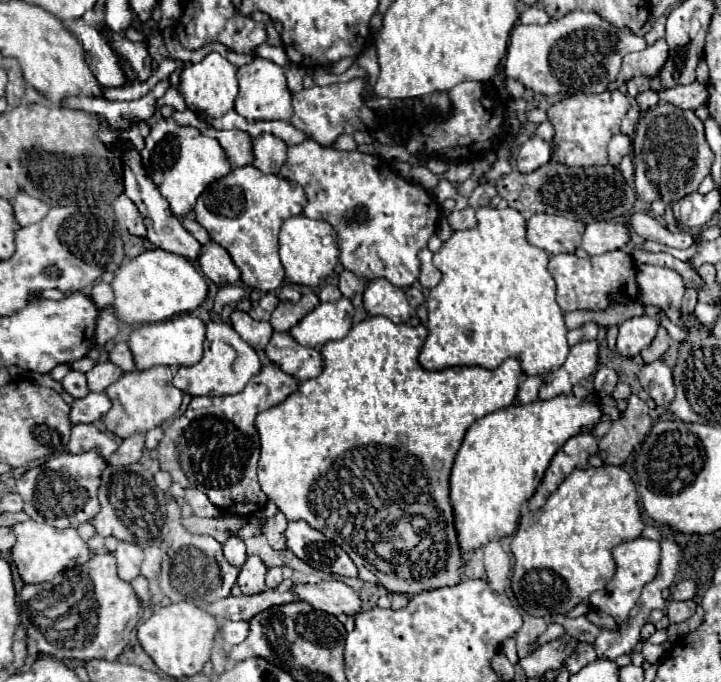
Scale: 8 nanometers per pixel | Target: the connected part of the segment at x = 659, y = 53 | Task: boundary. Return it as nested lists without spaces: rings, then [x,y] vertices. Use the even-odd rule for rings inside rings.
[[[659,39],[643,51],[625,55],[617,79],[614,83],[609,84],[608,90],[619,89],[633,77],[656,76],[663,67],[663,63],[667,61],[667,51],[669,51],[669,47],[665,43],[665,39]]]

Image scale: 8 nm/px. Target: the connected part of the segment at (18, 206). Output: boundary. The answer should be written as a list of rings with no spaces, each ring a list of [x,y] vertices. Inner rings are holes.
[[[19,191],[17,197],[11,203],[13,203],[13,211],[15,211],[15,223],[19,227],[37,223],[49,211],[49,207],[41,199],[35,199],[35,197],[31,197],[31,195],[23,193],[23,191]]]

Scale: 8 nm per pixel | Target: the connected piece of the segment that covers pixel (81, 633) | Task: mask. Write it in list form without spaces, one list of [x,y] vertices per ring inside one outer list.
[[[95,553],[79,569],[67,569],[53,581],[25,585],[21,591],[21,625],[37,641],[41,655],[63,659],[115,661],[143,617],[143,605],[133,587],[119,579],[115,557]]]

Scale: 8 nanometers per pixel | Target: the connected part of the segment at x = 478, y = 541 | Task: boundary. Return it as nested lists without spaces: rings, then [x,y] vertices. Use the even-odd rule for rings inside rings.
[[[559,395],[549,401],[533,401],[529,405],[511,405],[509,409],[501,409],[501,411],[485,415],[483,419],[477,419],[469,427],[455,455],[451,475],[449,475],[453,527],[457,531],[461,553],[471,553],[489,541],[497,541],[497,539],[513,535],[521,515],[521,505],[529,501],[531,495],[535,493],[557,449],[569,437],[581,431],[593,429],[599,421],[601,421],[601,409],[597,405],[591,405],[589,401],[583,401],[571,395]]]

